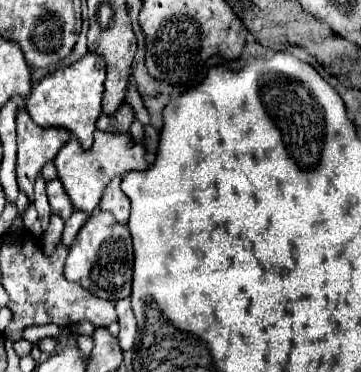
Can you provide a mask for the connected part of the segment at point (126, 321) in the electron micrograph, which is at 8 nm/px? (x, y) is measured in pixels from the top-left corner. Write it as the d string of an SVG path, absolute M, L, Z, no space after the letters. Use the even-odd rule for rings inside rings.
M129 298L117 302L117 316L119 316L119 324L121 324L119 344L121 344L123 350L129 350L129 348L133 348L135 336L137 336L137 320L133 316L131 300Z

